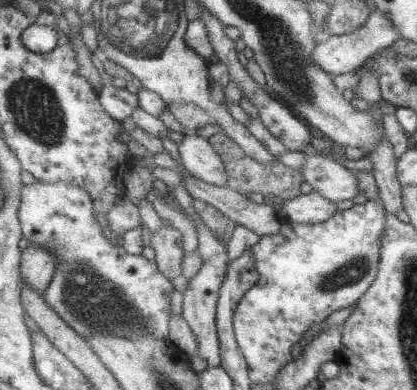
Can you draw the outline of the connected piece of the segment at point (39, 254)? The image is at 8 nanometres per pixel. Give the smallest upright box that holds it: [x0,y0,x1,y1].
[21,243,57,292]

